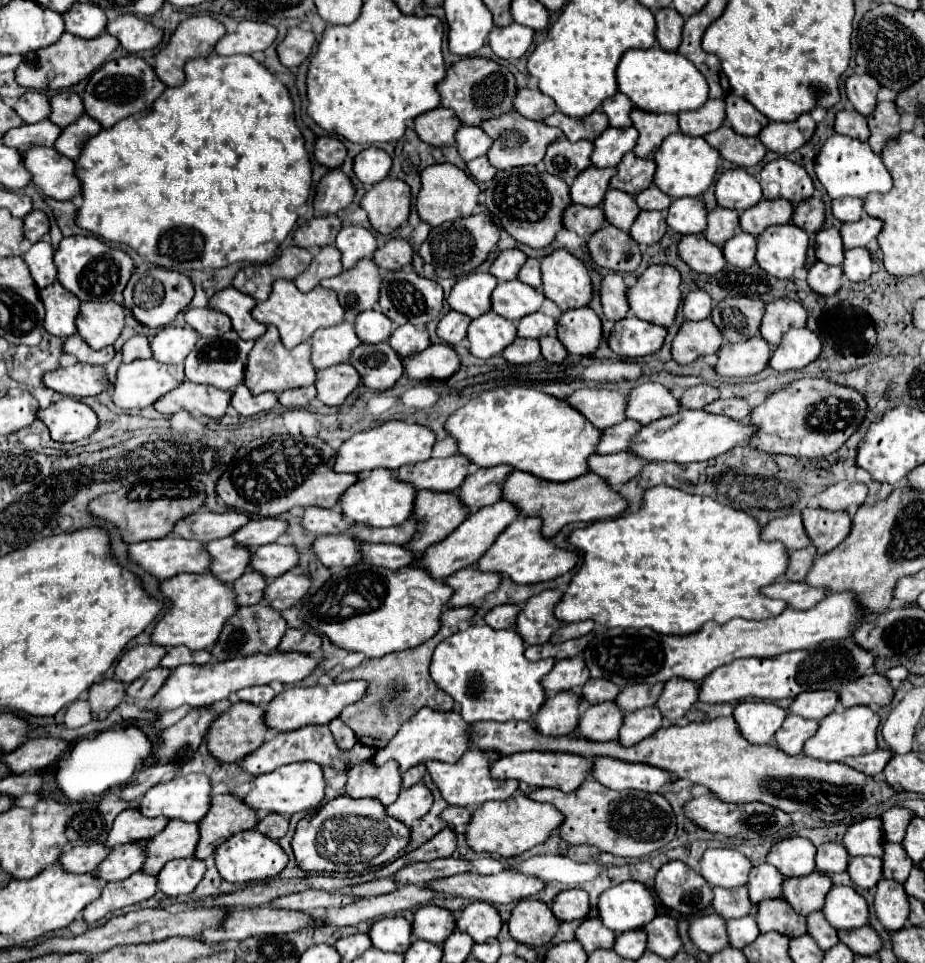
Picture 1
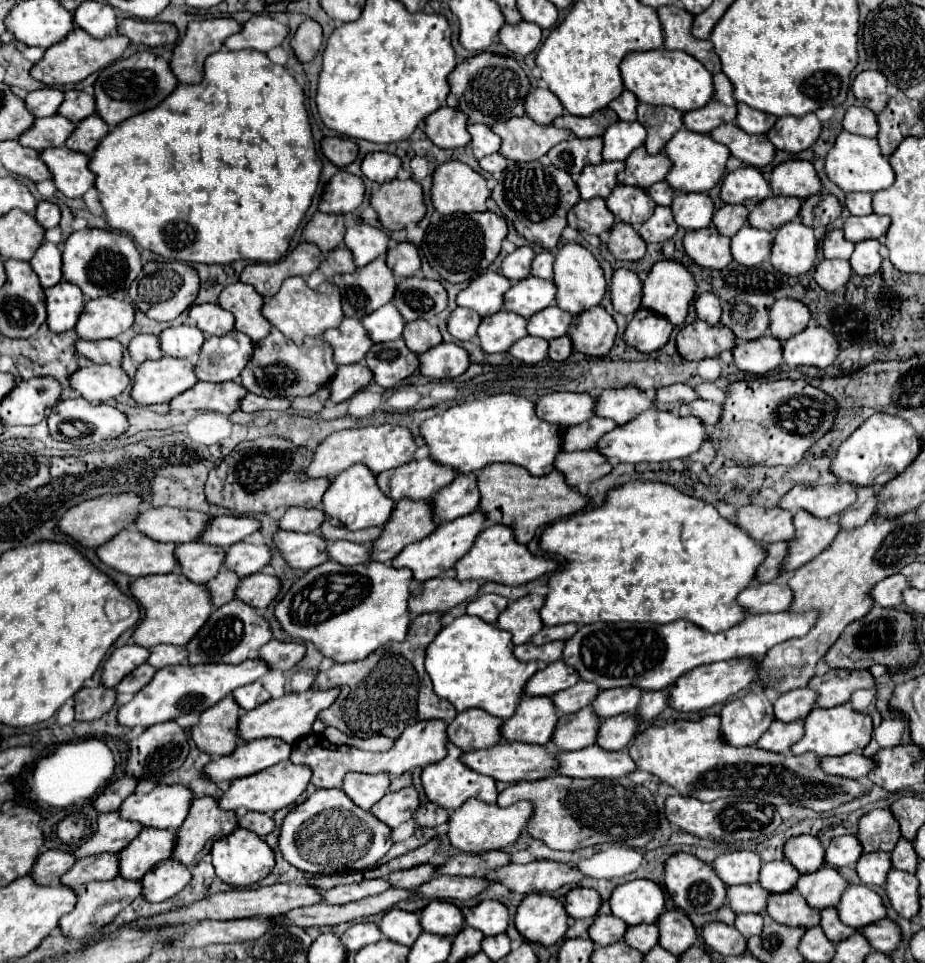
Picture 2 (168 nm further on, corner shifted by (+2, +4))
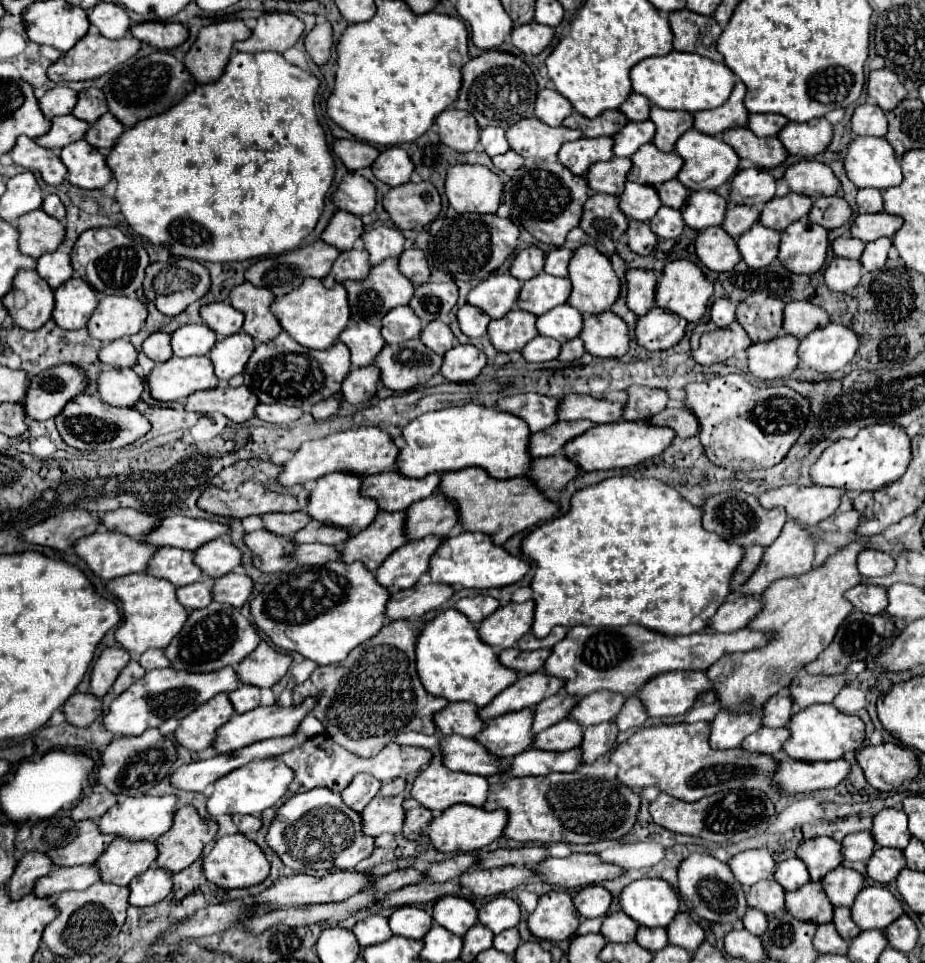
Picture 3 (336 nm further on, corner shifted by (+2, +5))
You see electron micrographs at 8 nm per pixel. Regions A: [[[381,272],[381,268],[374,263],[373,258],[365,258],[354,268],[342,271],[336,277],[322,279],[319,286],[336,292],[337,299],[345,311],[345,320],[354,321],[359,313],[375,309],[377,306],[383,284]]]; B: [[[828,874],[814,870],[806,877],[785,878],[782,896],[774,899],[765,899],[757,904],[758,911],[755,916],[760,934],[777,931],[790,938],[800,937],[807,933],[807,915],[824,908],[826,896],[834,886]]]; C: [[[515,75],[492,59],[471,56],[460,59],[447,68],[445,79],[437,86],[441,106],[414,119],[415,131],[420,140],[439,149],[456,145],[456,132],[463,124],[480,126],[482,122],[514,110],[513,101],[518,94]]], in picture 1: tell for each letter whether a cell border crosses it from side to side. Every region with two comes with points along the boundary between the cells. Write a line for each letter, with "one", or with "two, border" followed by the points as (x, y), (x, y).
A: one
B: two, border (780, 897), (797, 912), (806, 916)
C: two, border (441, 106), (449, 108), (463, 123)

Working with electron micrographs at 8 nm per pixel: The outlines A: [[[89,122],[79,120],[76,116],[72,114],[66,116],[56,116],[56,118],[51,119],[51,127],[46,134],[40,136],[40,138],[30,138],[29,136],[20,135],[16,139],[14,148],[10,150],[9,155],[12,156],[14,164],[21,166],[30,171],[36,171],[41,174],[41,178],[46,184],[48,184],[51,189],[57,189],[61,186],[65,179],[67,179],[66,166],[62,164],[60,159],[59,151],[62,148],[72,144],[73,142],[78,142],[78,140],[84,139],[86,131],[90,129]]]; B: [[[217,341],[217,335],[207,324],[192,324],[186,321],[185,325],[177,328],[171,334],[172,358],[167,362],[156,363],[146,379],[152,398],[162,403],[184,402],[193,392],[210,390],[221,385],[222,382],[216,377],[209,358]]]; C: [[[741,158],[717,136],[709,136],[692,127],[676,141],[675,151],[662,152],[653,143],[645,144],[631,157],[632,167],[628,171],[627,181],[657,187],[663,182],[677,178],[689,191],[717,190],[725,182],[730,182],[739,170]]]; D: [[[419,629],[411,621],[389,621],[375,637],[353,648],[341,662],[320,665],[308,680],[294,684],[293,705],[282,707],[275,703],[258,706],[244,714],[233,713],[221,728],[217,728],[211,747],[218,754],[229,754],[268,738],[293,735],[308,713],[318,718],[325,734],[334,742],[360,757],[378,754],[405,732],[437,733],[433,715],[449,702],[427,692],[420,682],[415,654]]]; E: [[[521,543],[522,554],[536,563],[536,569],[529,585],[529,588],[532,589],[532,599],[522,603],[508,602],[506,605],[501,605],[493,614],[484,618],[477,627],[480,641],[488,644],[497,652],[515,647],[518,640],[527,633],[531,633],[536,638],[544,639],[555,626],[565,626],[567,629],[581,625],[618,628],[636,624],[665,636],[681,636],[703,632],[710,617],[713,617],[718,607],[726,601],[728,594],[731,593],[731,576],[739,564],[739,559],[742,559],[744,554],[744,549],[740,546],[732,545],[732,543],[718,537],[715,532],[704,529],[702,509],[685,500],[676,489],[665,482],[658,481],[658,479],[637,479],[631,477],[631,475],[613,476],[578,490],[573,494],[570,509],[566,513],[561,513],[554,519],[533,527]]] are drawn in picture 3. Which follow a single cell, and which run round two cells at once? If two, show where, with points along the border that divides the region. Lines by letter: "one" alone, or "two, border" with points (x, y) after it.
A: two, border (35, 139), (40, 145), (58, 151)
B: two, border (173, 355), (191, 355), (208, 356)
C: two, border (675, 150), (683, 159), (683, 164), (677, 177)
D: two, border (293, 705), (312, 696), (316, 700), (311, 708), (311, 712)
E: two, border (531, 600), (534, 604), (531, 632)

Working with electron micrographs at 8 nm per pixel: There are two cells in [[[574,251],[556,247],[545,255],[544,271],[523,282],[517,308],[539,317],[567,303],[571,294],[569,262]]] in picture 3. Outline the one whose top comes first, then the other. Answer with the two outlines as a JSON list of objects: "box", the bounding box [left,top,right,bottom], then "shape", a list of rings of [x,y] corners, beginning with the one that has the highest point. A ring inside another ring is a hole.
[{"box":[544,247,574,277],"shape":[[[556,247],[545,255],[544,271],[551,276],[569,277],[569,262],[574,251],[565,247]]]},{"box":[517,272,571,317],"shape":[[[543,272],[523,282],[518,297],[517,308],[539,317],[552,308],[567,303],[571,294],[569,277],[551,276]]]}]

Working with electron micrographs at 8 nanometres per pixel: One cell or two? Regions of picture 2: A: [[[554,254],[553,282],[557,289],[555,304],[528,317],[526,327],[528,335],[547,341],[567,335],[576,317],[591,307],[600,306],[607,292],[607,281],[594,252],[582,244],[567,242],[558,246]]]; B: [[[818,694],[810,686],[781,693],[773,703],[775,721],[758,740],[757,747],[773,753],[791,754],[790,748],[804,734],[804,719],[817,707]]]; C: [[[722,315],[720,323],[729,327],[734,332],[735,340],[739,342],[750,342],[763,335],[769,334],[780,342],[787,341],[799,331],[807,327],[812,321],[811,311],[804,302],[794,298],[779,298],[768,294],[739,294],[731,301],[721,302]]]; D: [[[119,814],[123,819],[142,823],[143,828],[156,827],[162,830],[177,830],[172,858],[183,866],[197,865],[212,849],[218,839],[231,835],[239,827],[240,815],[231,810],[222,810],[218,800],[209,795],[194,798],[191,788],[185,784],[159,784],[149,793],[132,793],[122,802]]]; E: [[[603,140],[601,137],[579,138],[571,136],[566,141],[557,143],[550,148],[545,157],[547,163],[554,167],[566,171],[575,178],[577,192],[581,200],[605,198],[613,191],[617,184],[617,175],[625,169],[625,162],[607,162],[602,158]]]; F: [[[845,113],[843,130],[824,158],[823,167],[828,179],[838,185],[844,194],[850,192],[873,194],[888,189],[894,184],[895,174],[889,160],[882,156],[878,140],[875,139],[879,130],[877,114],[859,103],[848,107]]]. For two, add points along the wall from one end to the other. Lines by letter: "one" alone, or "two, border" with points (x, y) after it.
A: two, border (555, 305), (570, 312), (575, 317)
B: two, border (775, 719), (778, 718), (783, 721), (801, 720), (803, 722)
C: two, border (775, 300), (768, 309), (769, 333)
D: two, border (194, 798), (191, 801), (188, 813), (177, 830)
E: two, border (602, 160), (597, 163), (588, 164), (576, 178)
F: two, border (843, 130), (859, 134), (874, 138)

